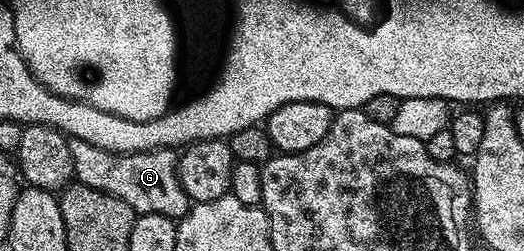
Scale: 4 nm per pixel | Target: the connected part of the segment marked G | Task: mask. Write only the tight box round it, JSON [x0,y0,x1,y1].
[69,137,191,219]

